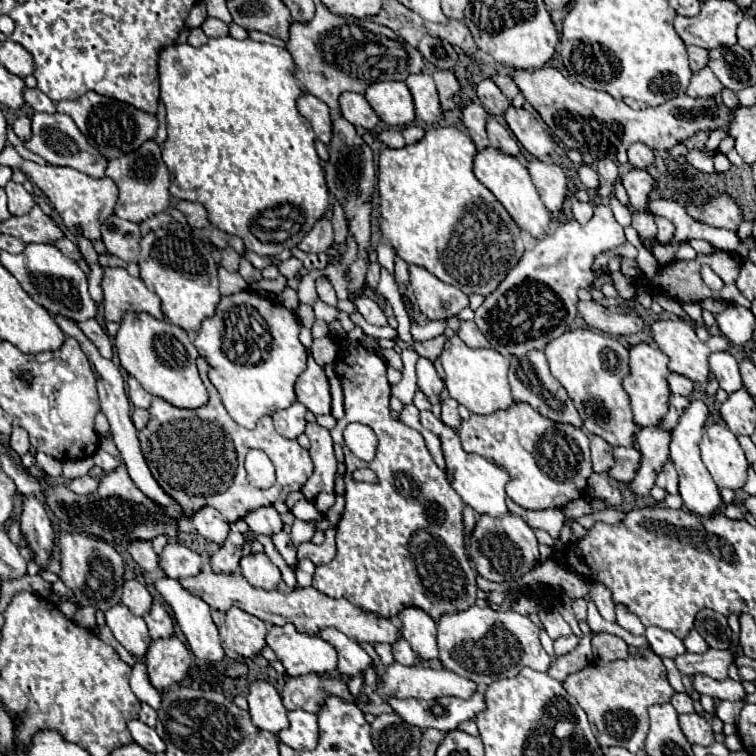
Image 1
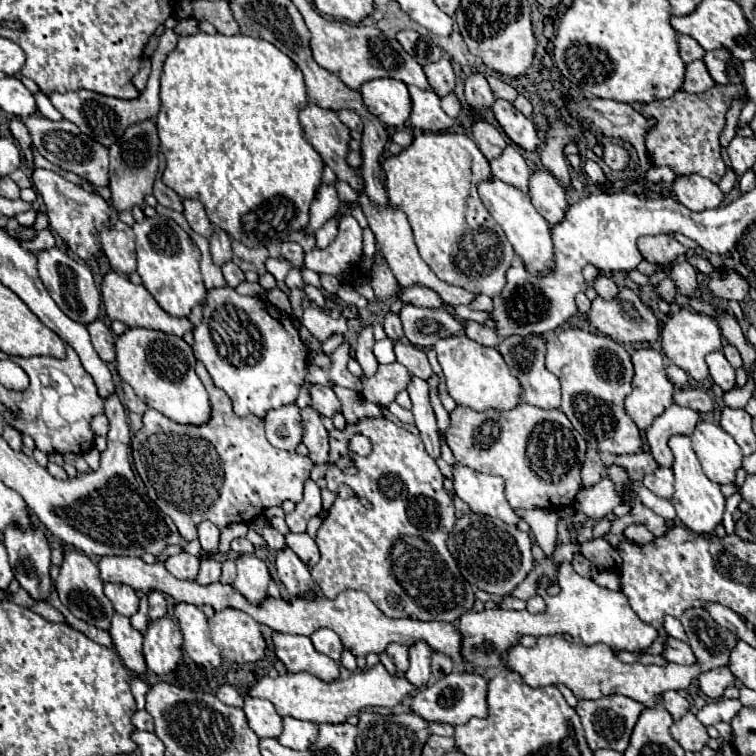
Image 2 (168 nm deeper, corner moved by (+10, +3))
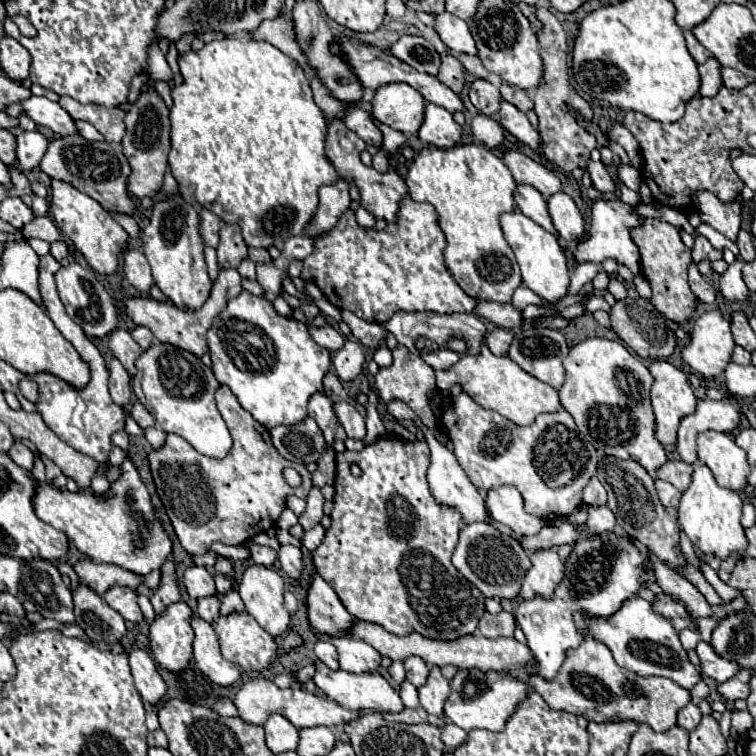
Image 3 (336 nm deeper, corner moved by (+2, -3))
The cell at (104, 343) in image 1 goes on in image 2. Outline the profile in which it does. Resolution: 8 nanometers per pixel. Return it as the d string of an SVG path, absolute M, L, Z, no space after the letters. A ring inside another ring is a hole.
M94 321L90 325L86 325L92 337L92 345L96 349L96 353L100 355L100 359L104 363L114 363L116 361L116 349L114 349L114 333L110 327L106 327L102 321Z

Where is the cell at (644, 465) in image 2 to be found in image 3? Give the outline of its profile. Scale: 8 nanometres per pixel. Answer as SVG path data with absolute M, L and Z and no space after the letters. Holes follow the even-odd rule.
M668 461L660 469L656 469L654 479L670 481L674 487L684 491L690 485L690 475L692 475L692 465L684 461Z

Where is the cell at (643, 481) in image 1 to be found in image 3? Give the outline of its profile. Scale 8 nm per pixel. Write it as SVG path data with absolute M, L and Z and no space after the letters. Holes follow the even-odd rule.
M726 397L722 401L698 399L694 413L686 415L680 421L676 437L676 453L688 465L696 461L696 437L702 431L720 431L732 433L740 427L740 407L738 399Z

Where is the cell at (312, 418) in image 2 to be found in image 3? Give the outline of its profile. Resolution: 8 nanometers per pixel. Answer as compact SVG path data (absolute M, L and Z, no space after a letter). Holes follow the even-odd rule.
M316 393L312 395L310 403L308 403L308 415L312 419L316 419L320 431L324 433L324 439L328 445L334 443L334 431L338 427L338 421L334 417L334 411L332 411L332 399L322 395L322 393Z

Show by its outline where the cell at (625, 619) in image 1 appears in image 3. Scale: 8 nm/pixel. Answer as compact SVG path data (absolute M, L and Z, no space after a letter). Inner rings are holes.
M640 597L628 599L612 619L588 619L588 615L576 615L576 625L586 637L602 641L612 651L616 663L620 663L620 667L628 667L628 671L636 671L638 675L670 677L684 689L692 689L702 677L698 667L688 661L670 619L656 615L650 603Z

